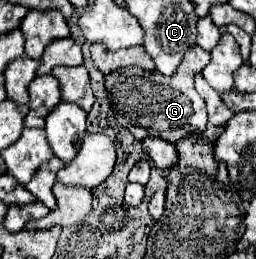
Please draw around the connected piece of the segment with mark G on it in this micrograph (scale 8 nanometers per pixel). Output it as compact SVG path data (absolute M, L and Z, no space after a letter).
M194 46L194 48L190 48L190 52L186 52L182 64L178 66L174 76L170 76L170 78L158 74L156 70L148 72L148 70L134 68L134 66L116 70L114 74L108 74L106 76L106 90L108 90L110 106L112 106L114 114L120 118L120 124L126 126L136 140L144 140L146 136L150 136L150 138L168 140L170 144L178 144L178 140L182 140L182 138L186 138L190 134L204 134L206 132L206 122L208 122L206 104L204 104L204 100L200 98L200 94L194 88L194 76L198 72L202 72L202 68L208 62L210 62L210 52L202 50L200 46Z

